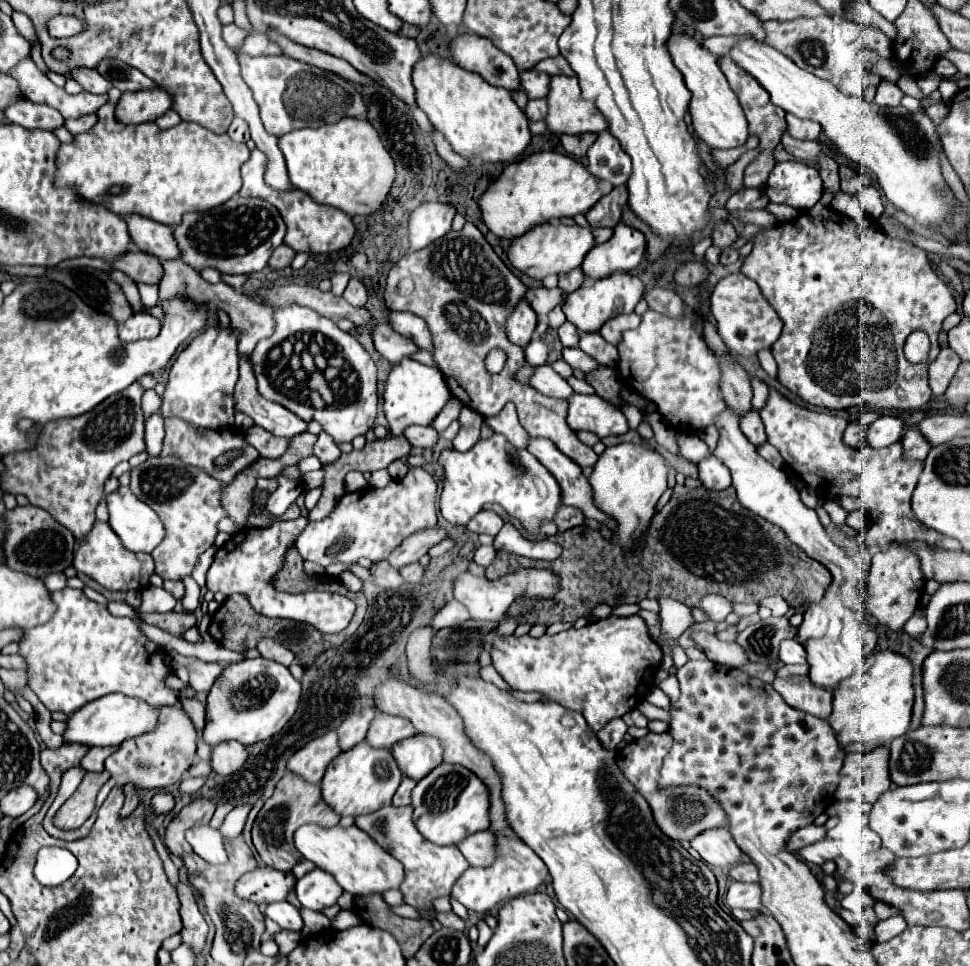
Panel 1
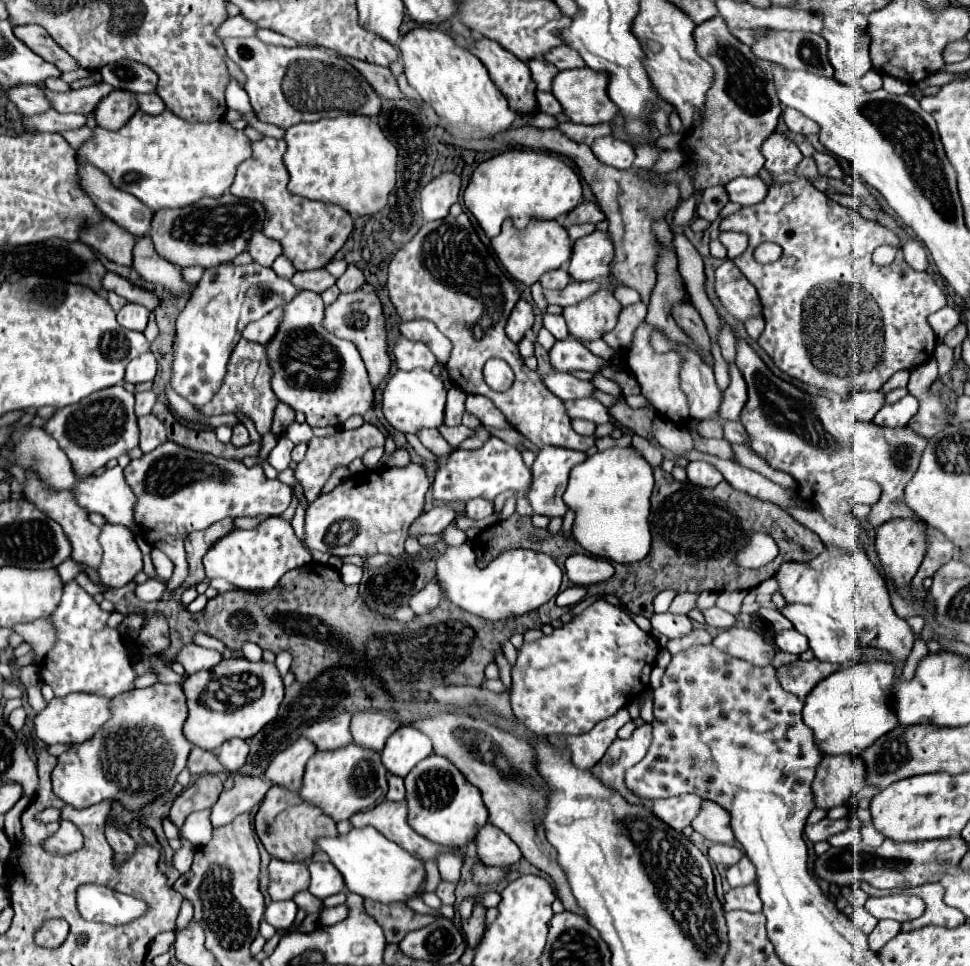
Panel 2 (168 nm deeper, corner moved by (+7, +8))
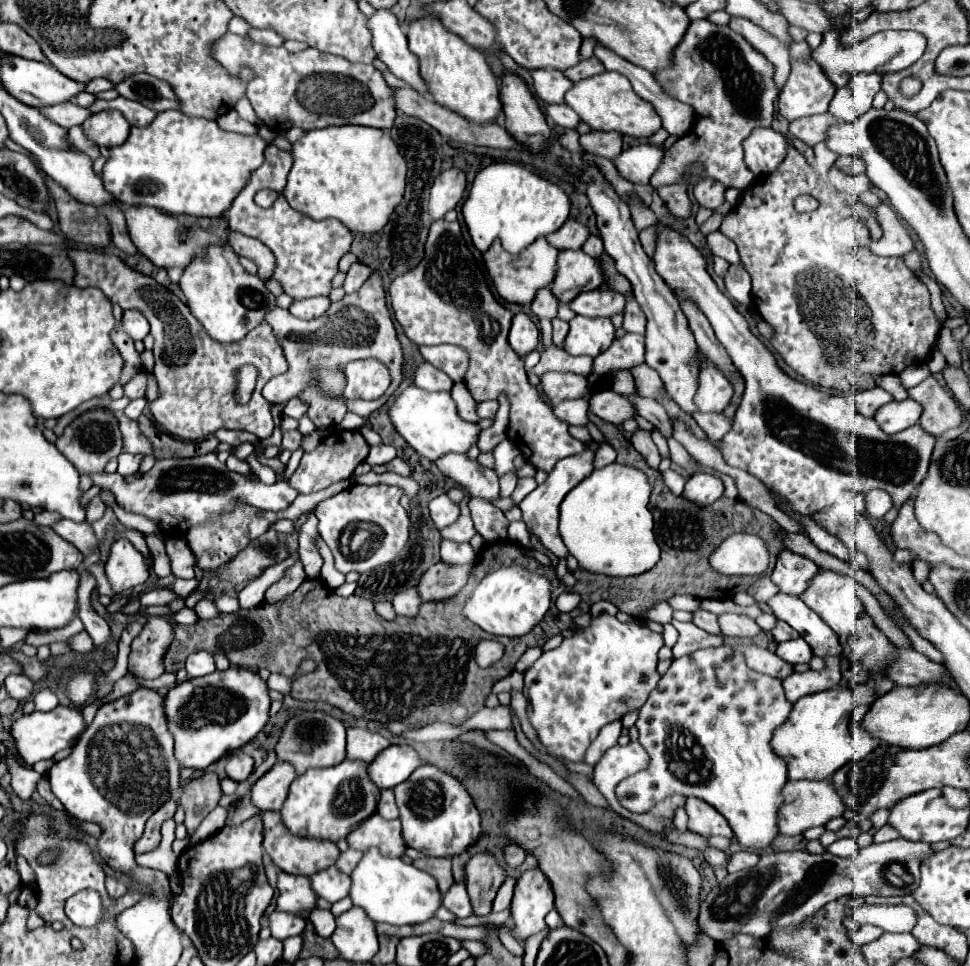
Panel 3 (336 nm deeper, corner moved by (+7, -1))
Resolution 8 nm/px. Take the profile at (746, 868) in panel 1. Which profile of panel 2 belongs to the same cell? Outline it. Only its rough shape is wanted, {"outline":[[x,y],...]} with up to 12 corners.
{"outline":[[710,845],[708,859],[734,865],[744,853],[732,845]]}

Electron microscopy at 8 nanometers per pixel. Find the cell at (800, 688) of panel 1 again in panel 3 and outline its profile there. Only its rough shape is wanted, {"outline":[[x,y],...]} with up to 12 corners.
{"outline":[[840,658],[826,668],[792,672],[782,680],[790,702],[830,690],[842,680]]}

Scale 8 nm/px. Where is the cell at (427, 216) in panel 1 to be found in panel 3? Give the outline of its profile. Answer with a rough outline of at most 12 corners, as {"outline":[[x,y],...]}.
{"outline":[[444,170],[434,180],[430,218],[442,220],[466,190],[464,172]]}

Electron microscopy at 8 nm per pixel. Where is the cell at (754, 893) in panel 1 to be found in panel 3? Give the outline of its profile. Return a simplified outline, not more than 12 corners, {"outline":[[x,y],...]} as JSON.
{"outline":[[736,852],[730,856],[728,872],[750,870],[760,856],[754,852]]}

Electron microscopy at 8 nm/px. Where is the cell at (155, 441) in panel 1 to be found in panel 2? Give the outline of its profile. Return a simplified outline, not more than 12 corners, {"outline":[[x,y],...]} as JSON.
{"outline":[[152,391],[136,393],[136,415],[148,415],[156,403]]}

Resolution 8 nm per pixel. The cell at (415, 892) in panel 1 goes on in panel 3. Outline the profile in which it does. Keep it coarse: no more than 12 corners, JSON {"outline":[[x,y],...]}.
{"outline":[[372,814],[348,844],[360,852],[376,846],[384,856],[404,856],[400,820]]}

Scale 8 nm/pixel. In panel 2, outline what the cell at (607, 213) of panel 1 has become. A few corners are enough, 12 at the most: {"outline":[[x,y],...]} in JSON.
{"outline":[[592,201],[574,207],[562,227],[600,223],[604,213]]}

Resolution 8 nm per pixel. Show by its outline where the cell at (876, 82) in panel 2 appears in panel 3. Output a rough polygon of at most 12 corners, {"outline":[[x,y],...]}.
{"outline":[[856,74],[836,90],[830,114],[852,122],[880,90],[880,74]]}

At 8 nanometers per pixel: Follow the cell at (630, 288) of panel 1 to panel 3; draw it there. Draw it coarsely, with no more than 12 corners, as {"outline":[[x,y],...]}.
{"outline":[[610,318],[570,320],[564,350],[598,356],[616,338]]}

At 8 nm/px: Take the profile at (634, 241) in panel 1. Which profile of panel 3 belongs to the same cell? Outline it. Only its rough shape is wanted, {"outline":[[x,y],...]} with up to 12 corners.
{"outline":[[562,250],[552,292],[566,304],[600,288],[598,260]]}

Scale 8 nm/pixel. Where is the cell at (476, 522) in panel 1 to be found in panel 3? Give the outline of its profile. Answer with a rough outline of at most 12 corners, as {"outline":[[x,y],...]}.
{"outline":[[470,498],[476,532],[486,542],[506,540],[504,512]]}

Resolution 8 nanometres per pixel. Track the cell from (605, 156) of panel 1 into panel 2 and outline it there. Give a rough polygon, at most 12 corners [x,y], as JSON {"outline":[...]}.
{"outline":[[616,137],[596,139],[592,151],[604,165],[630,169],[634,145]]}

